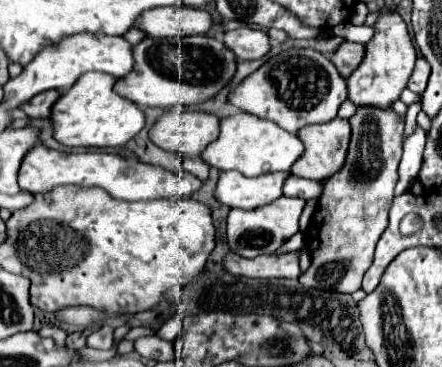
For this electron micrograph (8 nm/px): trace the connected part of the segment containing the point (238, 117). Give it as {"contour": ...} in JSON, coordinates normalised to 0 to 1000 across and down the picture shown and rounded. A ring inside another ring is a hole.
{"contour":[[[550,302],[532,308],[532,313],[518,313],[518,319],[500,319],[491,384],[473,390],[455,411],[455,433],[473,455],[491,455],[495,466],[532,460],[532,466],[550,471],[554,482],[654,466],[658,450],[681,422],[686,422],[686,390],[672,379],[672,368],[627,346],[609,324],[590,324],[590,319],[550,308]]]}

